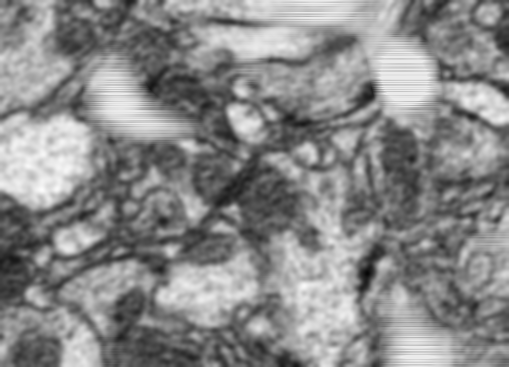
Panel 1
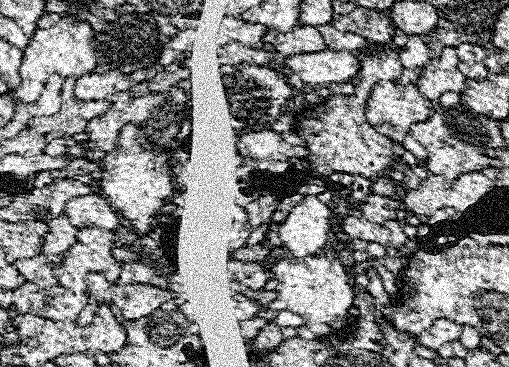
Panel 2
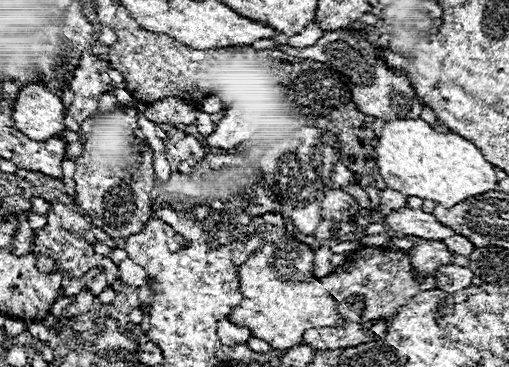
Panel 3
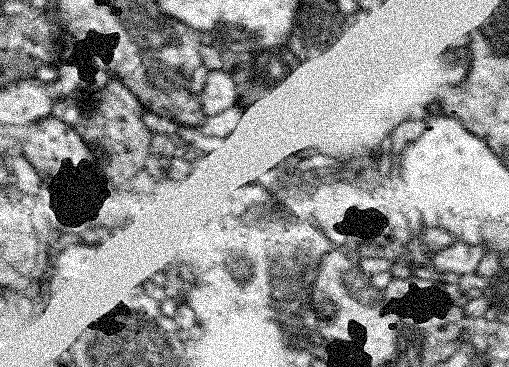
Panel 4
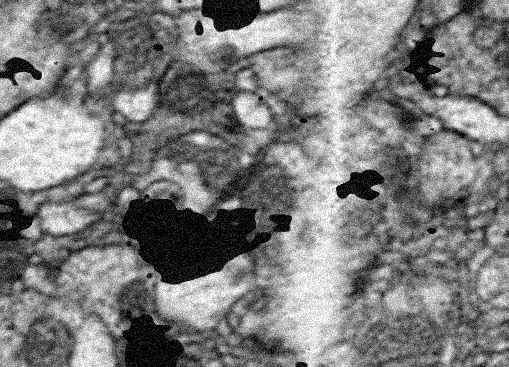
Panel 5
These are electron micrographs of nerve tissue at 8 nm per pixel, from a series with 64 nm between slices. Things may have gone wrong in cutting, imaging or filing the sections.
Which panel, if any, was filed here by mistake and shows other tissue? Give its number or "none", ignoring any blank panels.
2

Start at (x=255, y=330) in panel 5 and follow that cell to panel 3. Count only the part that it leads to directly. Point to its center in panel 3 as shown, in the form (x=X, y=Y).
(x=228, y=334)

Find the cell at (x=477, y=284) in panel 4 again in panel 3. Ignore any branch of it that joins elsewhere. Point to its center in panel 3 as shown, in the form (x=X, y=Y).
(x=426, y=256)

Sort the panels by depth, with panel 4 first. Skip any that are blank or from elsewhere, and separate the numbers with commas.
4, 5, 1, 3

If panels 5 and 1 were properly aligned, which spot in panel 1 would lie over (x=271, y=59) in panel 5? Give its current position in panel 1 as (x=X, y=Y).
(x=267, y=69)

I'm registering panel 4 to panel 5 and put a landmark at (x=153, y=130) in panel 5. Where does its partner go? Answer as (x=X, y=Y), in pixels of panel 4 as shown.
(x=359, y=155)

